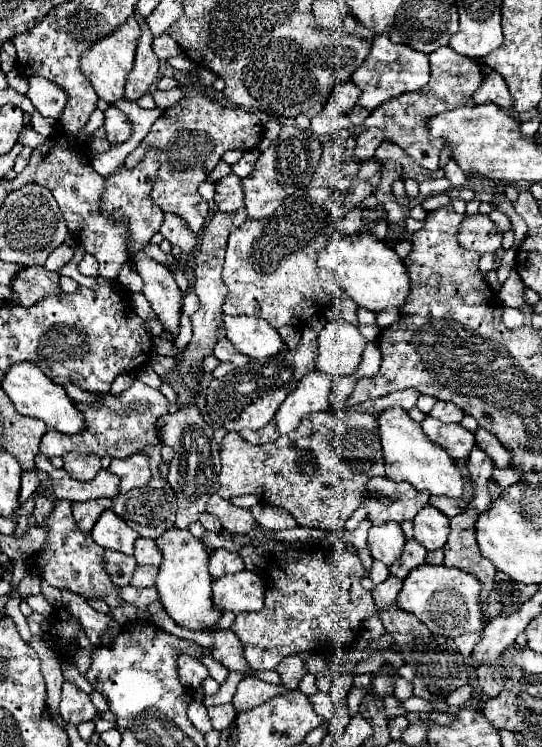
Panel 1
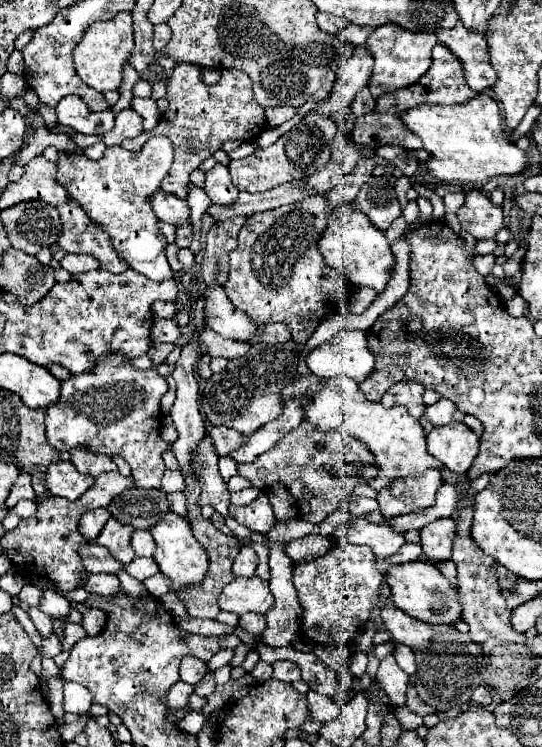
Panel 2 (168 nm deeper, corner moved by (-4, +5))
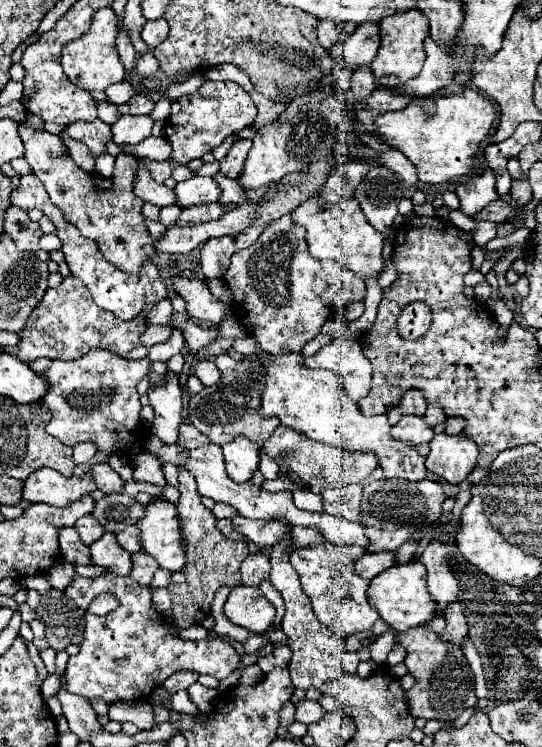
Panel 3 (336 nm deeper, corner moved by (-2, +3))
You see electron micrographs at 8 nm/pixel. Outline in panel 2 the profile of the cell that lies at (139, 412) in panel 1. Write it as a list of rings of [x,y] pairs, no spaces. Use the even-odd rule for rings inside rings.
[[[121,354],[105,356],[91,374],[71,374],[69,380],[61,382],[61,400],[47,408],[45,426],[47,426],[47,442],[55,450],[71,450],[73,446],[87,446],[99,454],[119,454],[131,466],[135,486],[137,488],[159,488],[161,476],[165,472],[165,464],[161,454],[169,450],[169,444],[161,440],[161,396],[169,390],[163,376],[157,374],[155,368],[137,370],[131,366],[131,360],[125,360]]]

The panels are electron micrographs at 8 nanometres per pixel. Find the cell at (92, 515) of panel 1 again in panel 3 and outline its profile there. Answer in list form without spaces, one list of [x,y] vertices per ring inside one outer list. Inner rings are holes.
[[[87,514],[87,516],[83,516],[83,518],[79,518],[77,520],[77,524],[75,524],[75,528],[79,530],[79,536],[81,536],[81,542],[83,544],[93,544],[95,540],[99,540],[103,534],[105,534],[105,530],[103,530],[103,526],[99,526],[99,522],[93,518],[93,514]]]

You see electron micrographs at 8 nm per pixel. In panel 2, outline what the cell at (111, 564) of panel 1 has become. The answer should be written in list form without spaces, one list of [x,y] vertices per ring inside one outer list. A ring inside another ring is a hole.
[[[85,544],[85,548],[79,548],[83,566],[87,568],[87,572],[91,574],[119,574],[123,570],[123,564],[117,564],[117,560],[113,560],[113,556],[109,556],[107,548],[101,548],[99,544]]]

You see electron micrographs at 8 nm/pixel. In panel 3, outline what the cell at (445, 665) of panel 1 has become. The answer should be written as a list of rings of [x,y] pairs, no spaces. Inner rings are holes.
[[[415,626],[399,634],[397,644],[407,650],[405,664],[409,672],[417,678],[417,684],[407,692],[407,704],[413,716],[425,720],[435,718],[443,722],[453,722],[463,710],[475,708],[477,696],[473,688],[473,672],[467,664],[465,654],[457,650],[457,646],[449,642],[439,642],[429,626]]]

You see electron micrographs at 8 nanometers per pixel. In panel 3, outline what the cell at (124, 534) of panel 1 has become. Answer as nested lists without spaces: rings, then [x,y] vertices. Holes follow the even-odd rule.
[[[105,532],[101,540],[93,542],[89,546],[91,552],[91,562],[103,568],[109,568],[107,572],[117,574],[117,576],[129,576],[131,572],[131,554],[123,550],[115,538],[115,534]]]

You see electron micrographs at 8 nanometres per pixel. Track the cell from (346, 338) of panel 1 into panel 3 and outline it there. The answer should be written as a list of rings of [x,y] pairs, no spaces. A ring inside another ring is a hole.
[[[337,338],[317,354],[305,358],[307,368],[327,368],[335,372],[349,398],[359,402],[371,390],[371,362],[363,356],[357,340]]]

